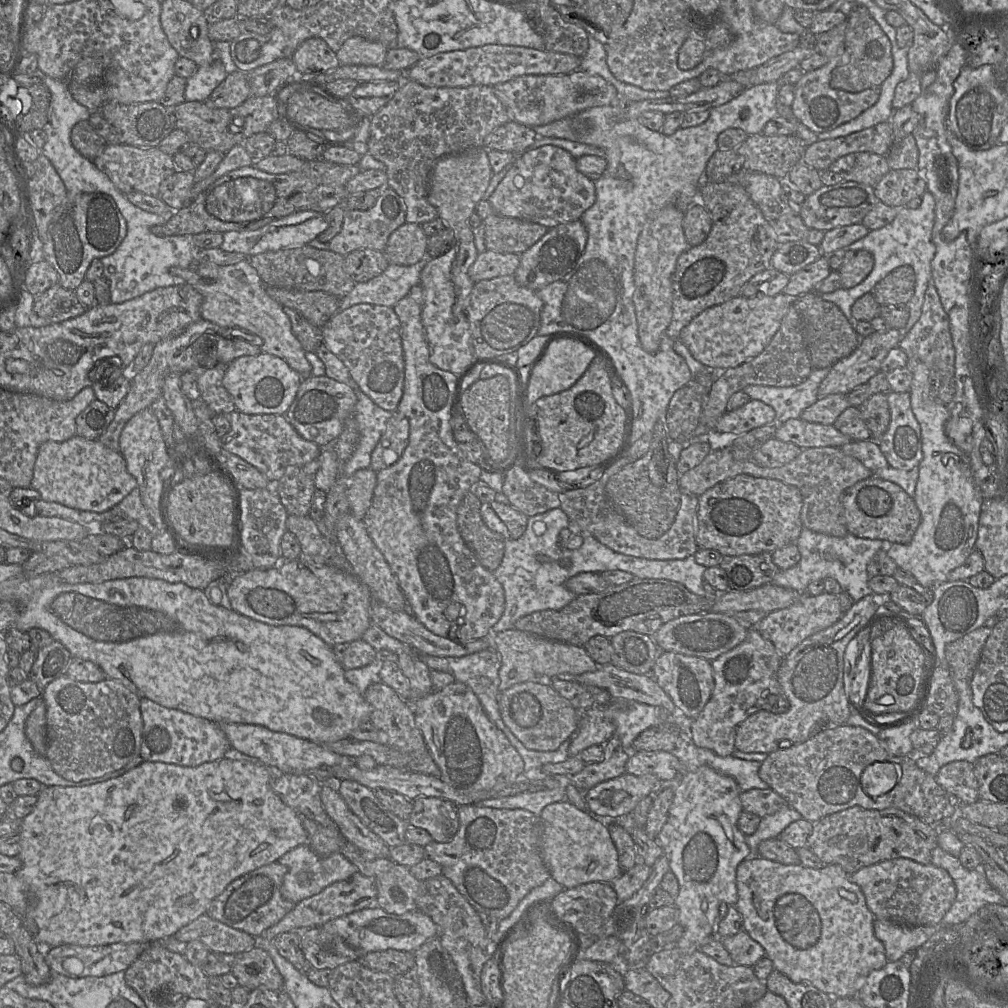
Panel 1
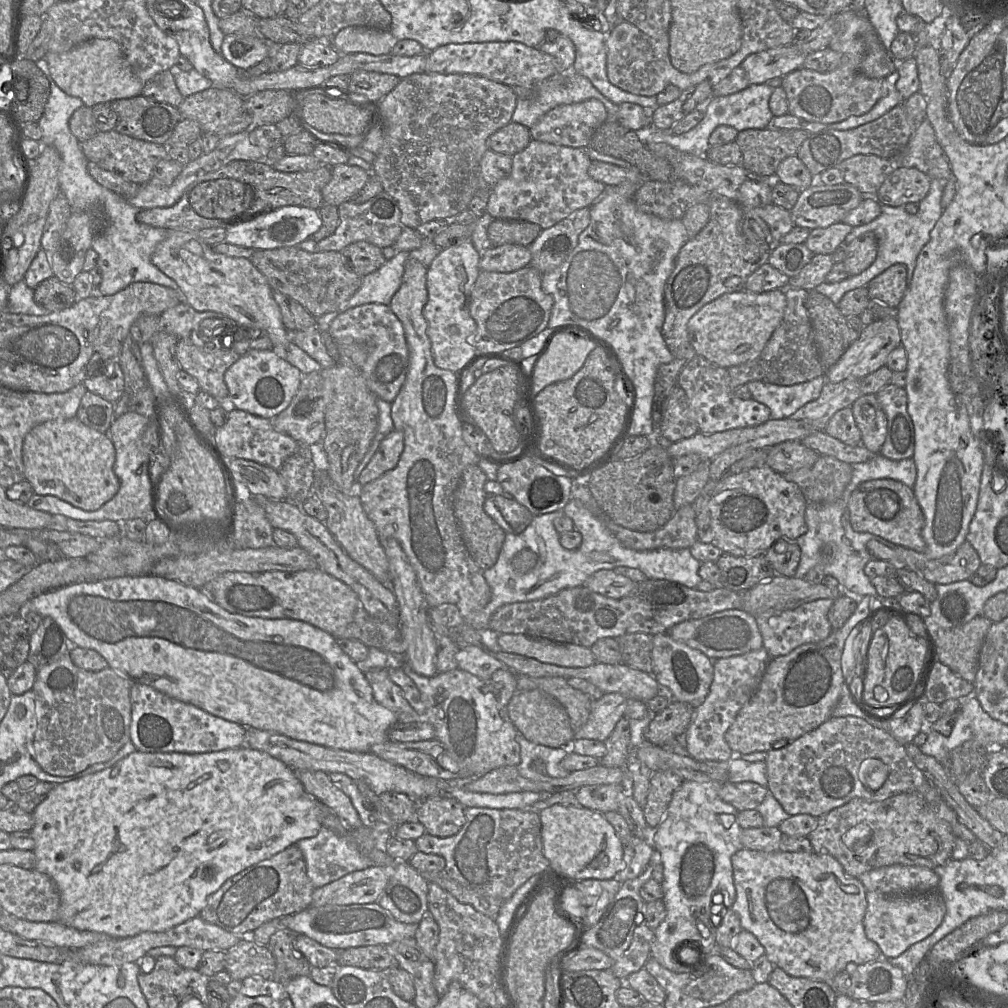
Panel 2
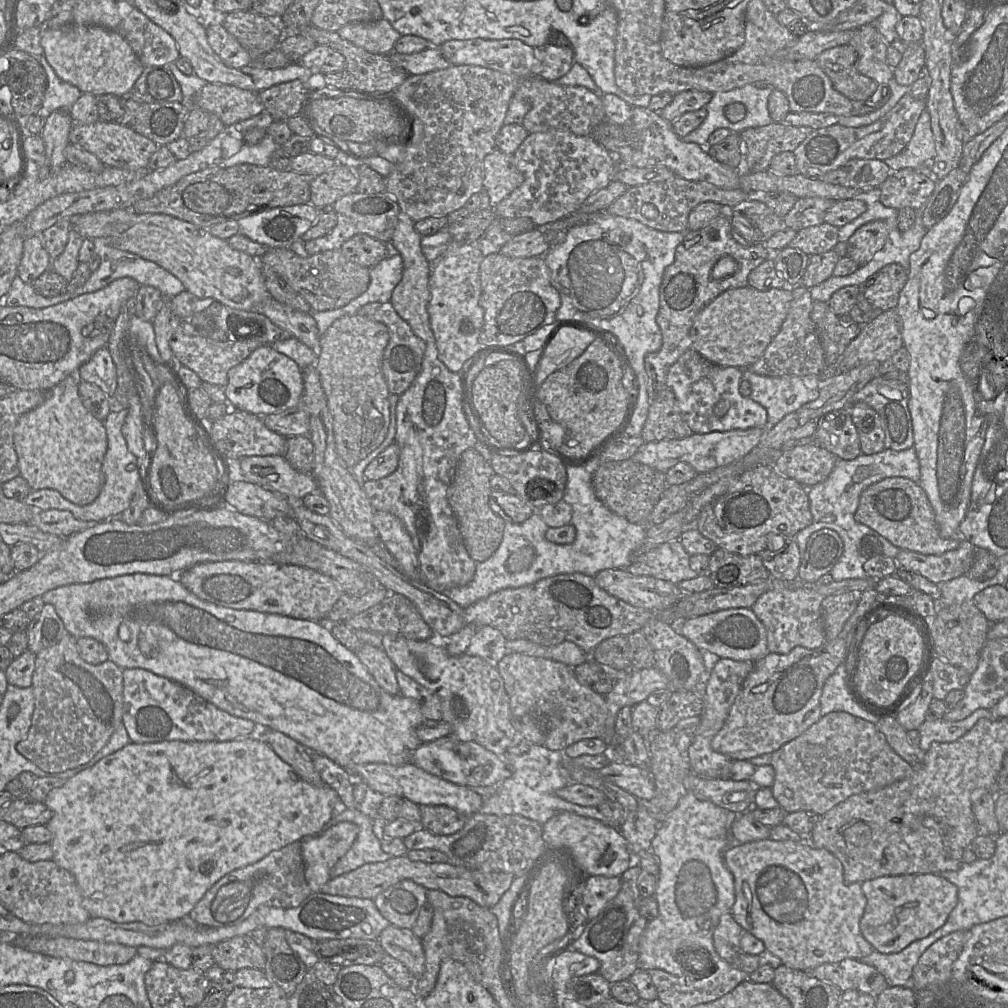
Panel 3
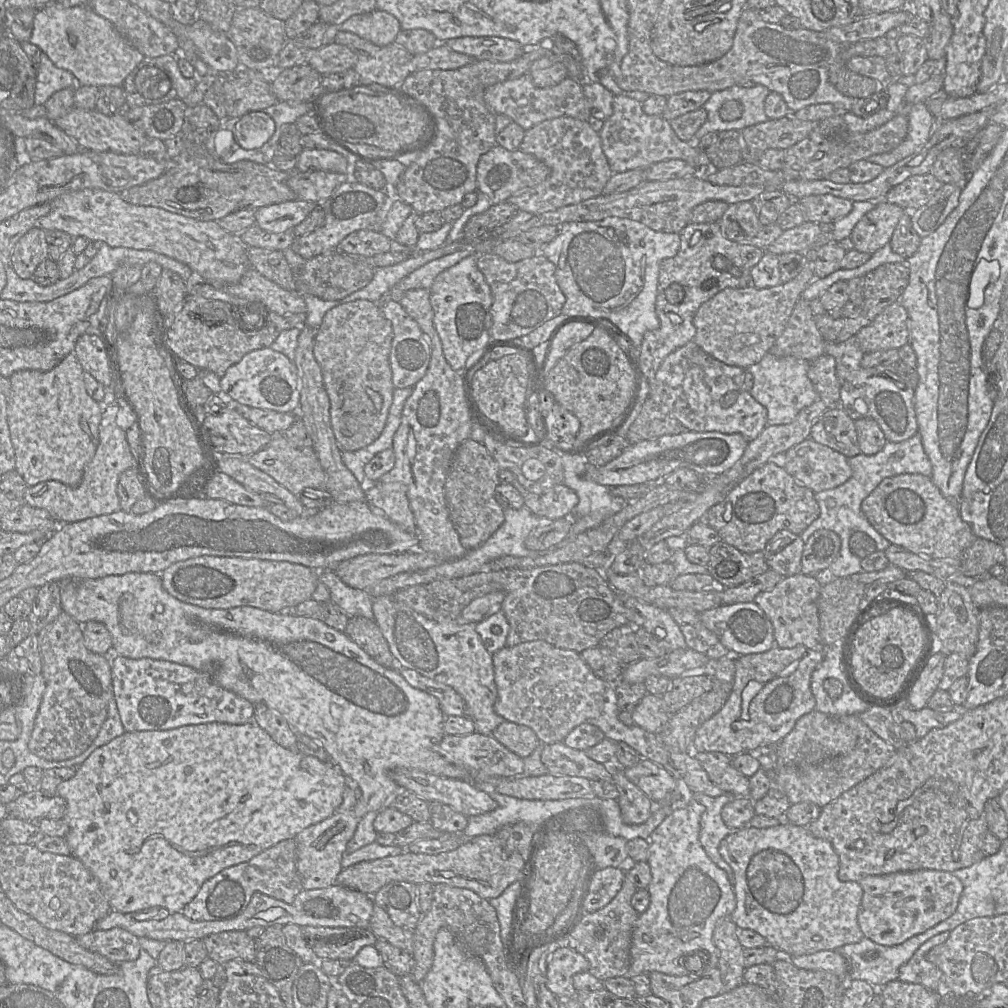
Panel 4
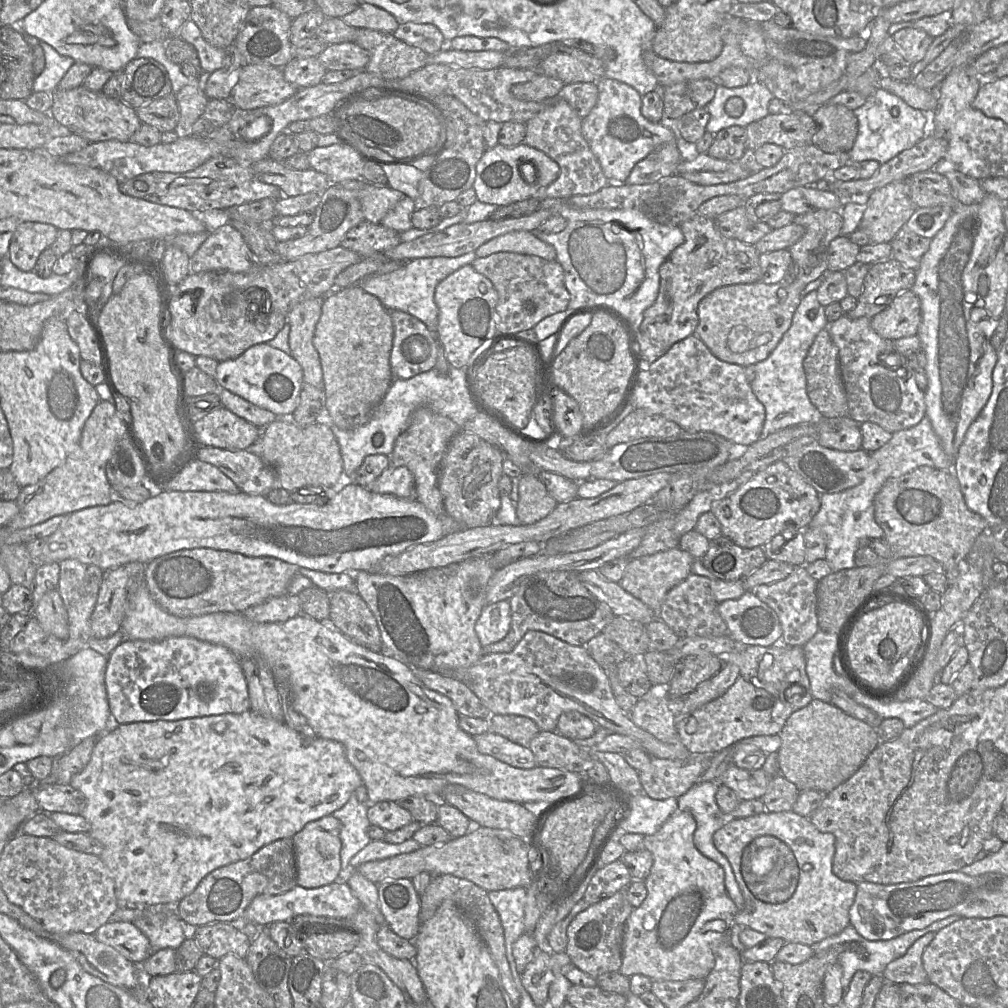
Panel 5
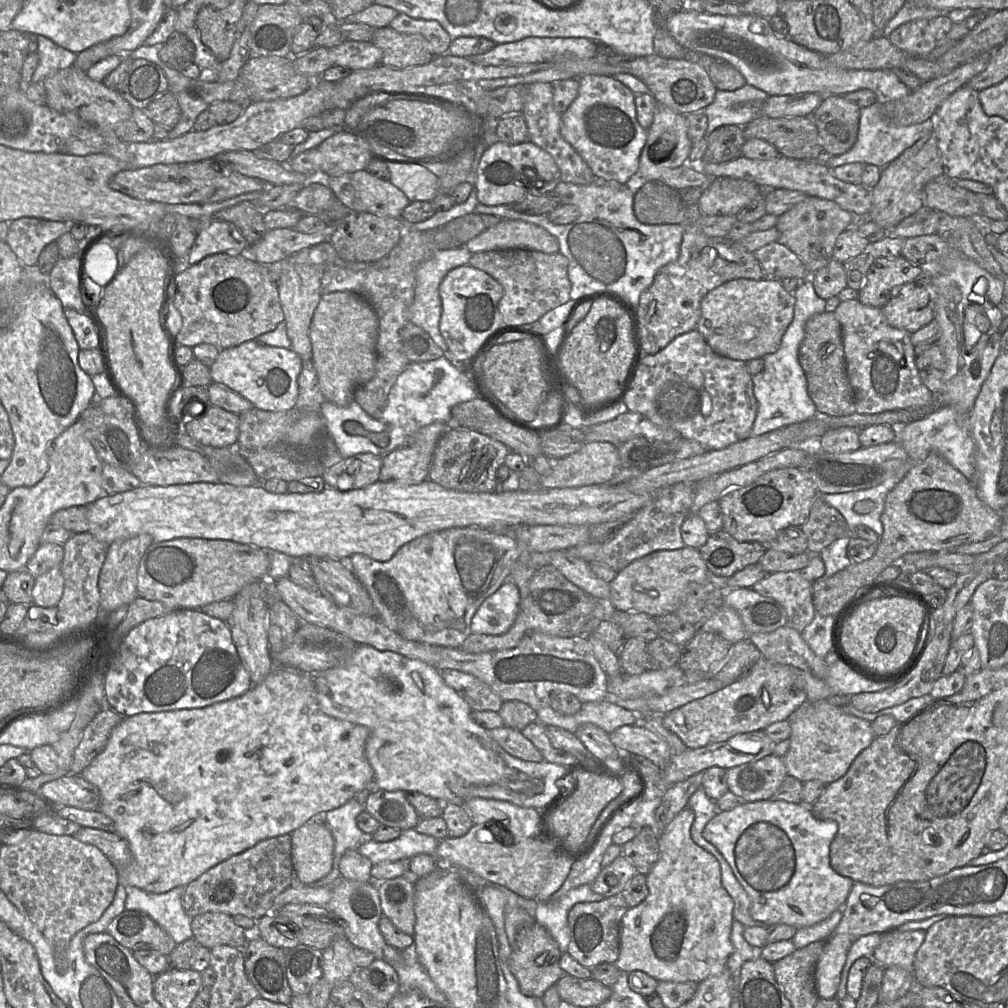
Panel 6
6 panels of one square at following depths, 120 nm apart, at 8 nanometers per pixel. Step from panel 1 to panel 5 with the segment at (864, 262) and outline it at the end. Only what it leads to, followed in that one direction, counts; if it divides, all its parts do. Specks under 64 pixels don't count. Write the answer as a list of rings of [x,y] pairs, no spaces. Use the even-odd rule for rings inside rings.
[[[905,181],[892,182],[864,199],[866,209],[858,229],[868,236],[870,244],[890,243],[917,209],[907,194]]]

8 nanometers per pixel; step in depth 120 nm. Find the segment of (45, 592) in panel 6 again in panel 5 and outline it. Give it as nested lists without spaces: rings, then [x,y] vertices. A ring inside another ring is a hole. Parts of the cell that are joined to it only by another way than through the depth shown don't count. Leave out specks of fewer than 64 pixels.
[[[58,589],[48,591],[34,607],[32,614],[46,633],[61,640],[69,637],[68,614]]]

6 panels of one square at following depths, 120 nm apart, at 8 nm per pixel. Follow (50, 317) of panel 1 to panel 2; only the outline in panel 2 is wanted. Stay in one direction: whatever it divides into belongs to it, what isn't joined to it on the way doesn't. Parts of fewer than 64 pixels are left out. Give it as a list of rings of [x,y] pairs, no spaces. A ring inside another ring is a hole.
[[[53,275],[34,289],[34,300],[49,312],[54,312],[71,307],[78,298],[72,286],[63,284]]]

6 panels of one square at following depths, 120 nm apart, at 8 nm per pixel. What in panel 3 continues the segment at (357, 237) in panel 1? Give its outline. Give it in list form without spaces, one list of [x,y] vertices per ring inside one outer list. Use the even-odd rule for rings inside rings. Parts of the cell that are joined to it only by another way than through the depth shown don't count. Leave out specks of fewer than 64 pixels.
[[[354,191],[338,199],[333,204],[333,208],[337,215],[336,226],[327,235],[305,243],[309,255],[340,250],[344,242],[357,234],[366,234],[383,243],[391,242],[400,214],[396,200],[386,192],[368,194]]]

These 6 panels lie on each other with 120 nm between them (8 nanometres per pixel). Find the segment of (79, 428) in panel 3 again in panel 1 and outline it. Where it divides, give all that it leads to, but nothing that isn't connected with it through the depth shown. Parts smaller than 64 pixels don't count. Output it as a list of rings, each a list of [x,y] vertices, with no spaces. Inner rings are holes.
[[[75,435],[64,442],[47,441],[37,453],[31,487],[37,490],[41,499],[64,506],[91,512],[104,512],[121,502],[137,485],[136,479],[127,471],[124,457],[120,451],[104,446],[98,439],[87,440]]]

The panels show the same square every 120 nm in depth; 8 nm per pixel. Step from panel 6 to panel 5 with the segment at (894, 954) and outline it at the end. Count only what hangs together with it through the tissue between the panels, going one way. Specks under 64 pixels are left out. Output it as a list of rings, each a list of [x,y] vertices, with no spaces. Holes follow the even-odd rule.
[[[929,932],[918,938],[903,956],[891,961],[884,970],[884,980],[895,984],[929,982],[922,964],[922,954],[933,940],[935,933]]]

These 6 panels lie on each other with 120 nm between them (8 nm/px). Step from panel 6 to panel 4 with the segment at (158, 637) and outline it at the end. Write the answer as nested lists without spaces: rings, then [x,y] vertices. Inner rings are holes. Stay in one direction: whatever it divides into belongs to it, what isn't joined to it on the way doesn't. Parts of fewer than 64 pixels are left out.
[[[117,655],[112,662],[113,695],[127,732],[170,730],[211,722],[252,722],[254,705],[221,687],[208,672],[178,663],[150,658],[130,659]]]

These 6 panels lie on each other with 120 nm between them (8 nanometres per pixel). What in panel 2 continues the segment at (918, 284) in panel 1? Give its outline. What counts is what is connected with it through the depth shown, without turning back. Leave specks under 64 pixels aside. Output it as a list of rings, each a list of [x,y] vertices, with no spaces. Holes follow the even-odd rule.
[[[931,178],[930,189],[927,195],[919,202],[918,212],[909,214],[904,206],[891,207],[881,205],[881,214],[872,222],[853,227],[852,231],[844,240],[845,245],[849,245],[857,237],[872,232],[878,239],[878,253],[873,264],[862,273],[850,276],[845,280],[836,283],[823,282],[815,288],[820,294],[828,297],[835,305],[838,306],[842,297],[850,290],[867,287],[868,283],[876,276],[884,272],[890,266],[901,263],[907,268],[907,287],[912,279],[916,260],[921,249],[927,244],[930,239],[930,232],[940,218],[943,208],[941,206],[941,198],[943,185],[936,178]]]

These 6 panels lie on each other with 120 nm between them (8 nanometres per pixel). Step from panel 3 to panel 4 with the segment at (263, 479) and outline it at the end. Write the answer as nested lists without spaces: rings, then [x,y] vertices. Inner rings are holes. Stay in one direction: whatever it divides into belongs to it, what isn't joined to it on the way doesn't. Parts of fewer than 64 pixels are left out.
[[[271,433],[273,435],[269,444],[262,450],[248,457],[248,462],[255,468],[271,476],[280,485],[284,486],[292,494],[298,495],[305,488],[325,488],[326,474],[313,447],[296,448],[285,437],[284,433]]]

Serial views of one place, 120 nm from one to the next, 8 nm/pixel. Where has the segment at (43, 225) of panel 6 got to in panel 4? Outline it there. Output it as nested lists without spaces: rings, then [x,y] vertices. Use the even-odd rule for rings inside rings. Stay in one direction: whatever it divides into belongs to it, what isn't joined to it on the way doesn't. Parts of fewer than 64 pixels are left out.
[[[35,226],[16,243],[10,264],[20,278],[33,279],[37,266],[48,257],[46,231]]]

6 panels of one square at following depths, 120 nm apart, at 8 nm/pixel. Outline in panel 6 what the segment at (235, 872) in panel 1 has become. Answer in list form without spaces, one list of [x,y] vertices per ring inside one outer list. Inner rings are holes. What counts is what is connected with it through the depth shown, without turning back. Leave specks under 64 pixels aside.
[[[275,666],[260,684],[254,685],[242,696],[203,708],[139,713],[125,717],[113,728],[102,752],[81,775],[99,789],[99,811],[113,821],[114,831],[130,846],[132,860],[125,868],[119,869],[120,882],[125,886],[160,894],[177,886],[186,886],[211,867],[253,847],[261,840],[291,834],[314,815],[336,809],[354,798],[361,789],[373,786],[375,774],[365,754],[369,735],[367,727],[330,717],[319,709],[312,674],[296,668]]]

